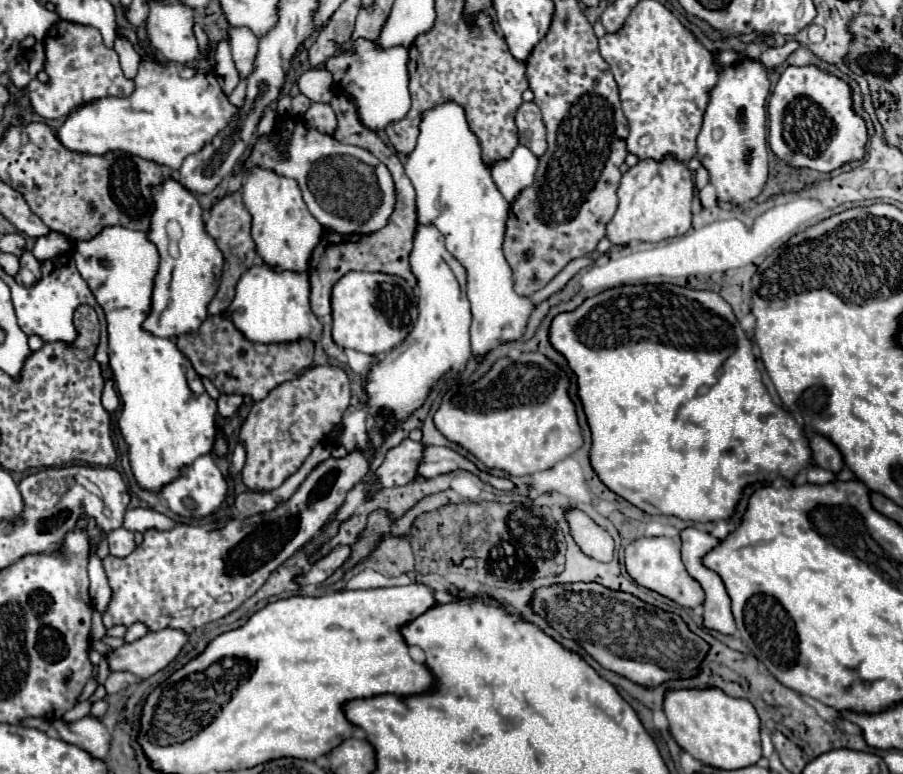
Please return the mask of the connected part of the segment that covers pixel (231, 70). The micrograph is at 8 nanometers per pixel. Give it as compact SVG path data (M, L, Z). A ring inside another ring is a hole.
M218 43L216 51L214 51L214 71L216 75L220 75L224 79L222 83L222 91L226 95L230 95L234 91L234 87L240 83L240 75L236 71L236 65L232 61L232 55L230 55L230 47L228 43Z

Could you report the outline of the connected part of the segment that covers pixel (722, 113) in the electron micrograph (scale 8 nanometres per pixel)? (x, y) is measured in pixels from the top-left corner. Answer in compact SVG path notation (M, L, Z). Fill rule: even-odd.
M742 59L718 71L718 83L710 89L710 99L704 111L702 129L698 133L696 159L706 167L710 185L716 189L716 199L722 203L750 203L754 201L768 179L768 151L766 151L766 97L770 91L768 69L754 59Z

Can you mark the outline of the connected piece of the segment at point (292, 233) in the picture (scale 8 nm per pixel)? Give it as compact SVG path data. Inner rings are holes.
M254 167L246 173L242 195L244 205L252 215L252 239L262 261L270 265L274 271L308 271L310 255L314 247L320 243L324 229L310 215L294 179L286 179L274 175L274 171L262 171L260 167Z

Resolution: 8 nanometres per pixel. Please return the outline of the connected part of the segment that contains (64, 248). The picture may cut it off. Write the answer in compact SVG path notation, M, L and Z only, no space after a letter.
M50 231L50 235L42 237L42 239L36 239L36 245L32 249L32 255L42 263L46 259L52 259L52 257L58 257L58 255L66 255L72 251L72 243L60 235L60 233L54 233Z

